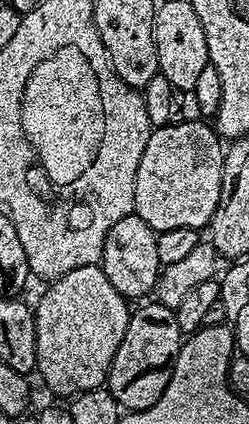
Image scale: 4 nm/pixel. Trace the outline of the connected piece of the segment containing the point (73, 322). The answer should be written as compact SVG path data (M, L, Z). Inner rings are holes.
M87 265L86 267L78 267L78 271L70 271L66 275L62 275L58 280L51 282L47 286L48 289L40 297L40 302L35 302L34 312L36 314L36 367L35 372L40 373L40 377L57 393L60 397L71 399L78 393L85 393L91 389L101 388L107 382L108 372L114 363L114 355L118 351L118 347L122 343L122 335L126 335L126 327L128 326L128 318L130 316L129 302L116 290L114 283L110 283L110 279L106 279L103 268L100 265Z

